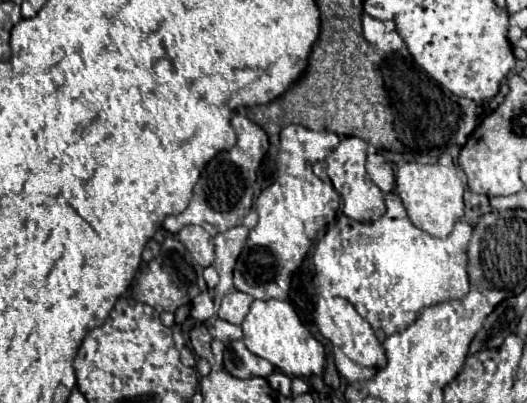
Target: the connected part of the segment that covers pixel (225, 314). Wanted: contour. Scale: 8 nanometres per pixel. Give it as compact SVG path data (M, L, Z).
M232 290L230 294L226 294L220 302L220 310L218 310L218 318L230 322L230 324L240 324L244 320L244 316L248 314L252 304L252 298L244 292Z

